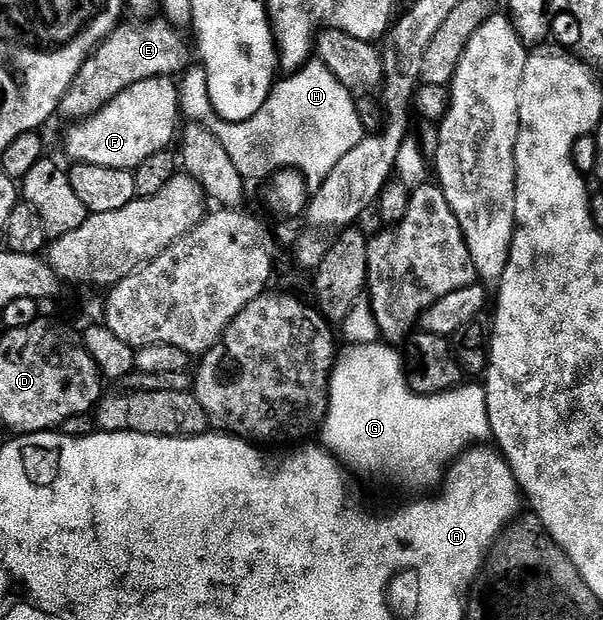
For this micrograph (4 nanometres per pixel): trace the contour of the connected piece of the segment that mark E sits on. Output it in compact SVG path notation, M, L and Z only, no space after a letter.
M164 19L131 24L117 25L116 30L91 54L92 57L85 60L80 74L72 81L58 110L59 116L65 117L65 122L75 123L94 116L134 83L185 72L184 41L180 38L182 33L179 28Z

